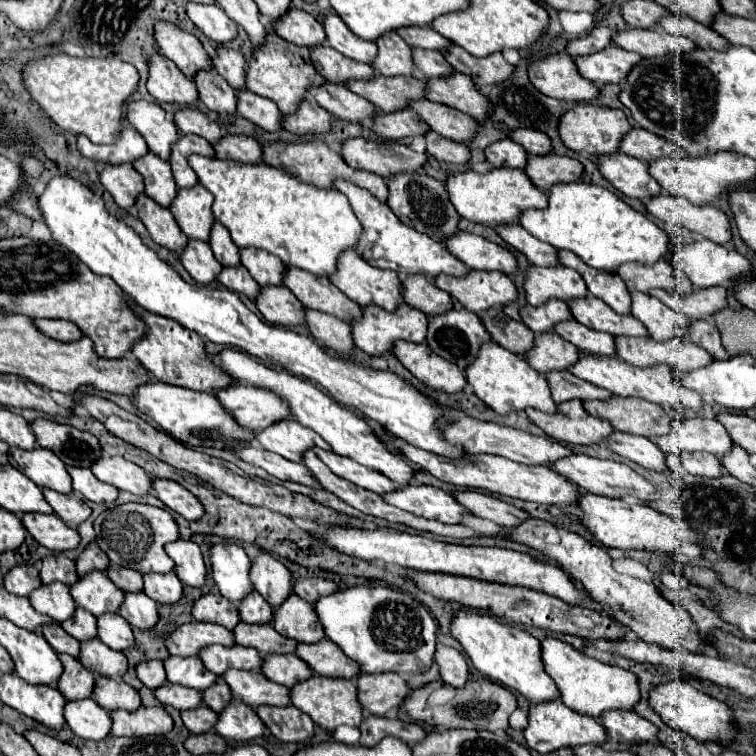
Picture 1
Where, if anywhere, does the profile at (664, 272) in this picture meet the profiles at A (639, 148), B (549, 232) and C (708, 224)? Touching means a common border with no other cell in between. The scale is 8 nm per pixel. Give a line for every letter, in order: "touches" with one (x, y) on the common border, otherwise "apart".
A: apart
B: touches (640, 262)
C: apart

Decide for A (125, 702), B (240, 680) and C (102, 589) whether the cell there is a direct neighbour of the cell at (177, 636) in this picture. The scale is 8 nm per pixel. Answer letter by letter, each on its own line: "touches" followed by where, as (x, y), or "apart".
A: apart
B: apart
C: apart

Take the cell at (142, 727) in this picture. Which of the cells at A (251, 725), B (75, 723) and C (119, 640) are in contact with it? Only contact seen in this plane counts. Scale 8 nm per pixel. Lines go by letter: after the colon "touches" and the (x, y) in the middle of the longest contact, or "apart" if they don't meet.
A: apart
B: touches (110, 722)
C: apart

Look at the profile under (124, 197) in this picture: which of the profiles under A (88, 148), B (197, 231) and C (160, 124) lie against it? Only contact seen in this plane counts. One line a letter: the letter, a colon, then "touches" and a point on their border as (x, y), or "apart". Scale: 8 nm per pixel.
A: touches (116, 163)
B: apart
C: apart

